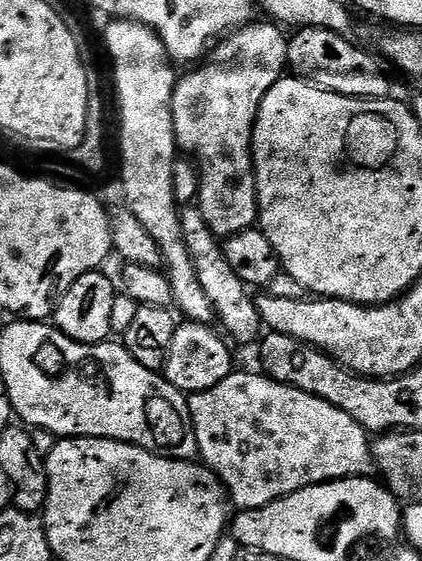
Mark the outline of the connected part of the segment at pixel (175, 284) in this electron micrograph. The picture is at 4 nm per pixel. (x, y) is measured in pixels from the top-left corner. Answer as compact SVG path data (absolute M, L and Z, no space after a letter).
M127 18L110 21L110 26L105 30L105 46L113 57L113 82L117 85L117 102L121 105L121 186L125 189L124 205L139 219L139 224L151 232L155 244L161 249L163 272L169 277L171 292L173 293L173 306L191 322L214 321L213 306L207 300L207 293L199 284L196 276L195 265L188 255L187 245L184 243L181 215L175 200L175 192L171 188L171 172L173 163L179 157L179 147L175 128L173 127L173 93L177 87L179 77L175 63L169 57L163 40L150 26L141 22L130 22Z

